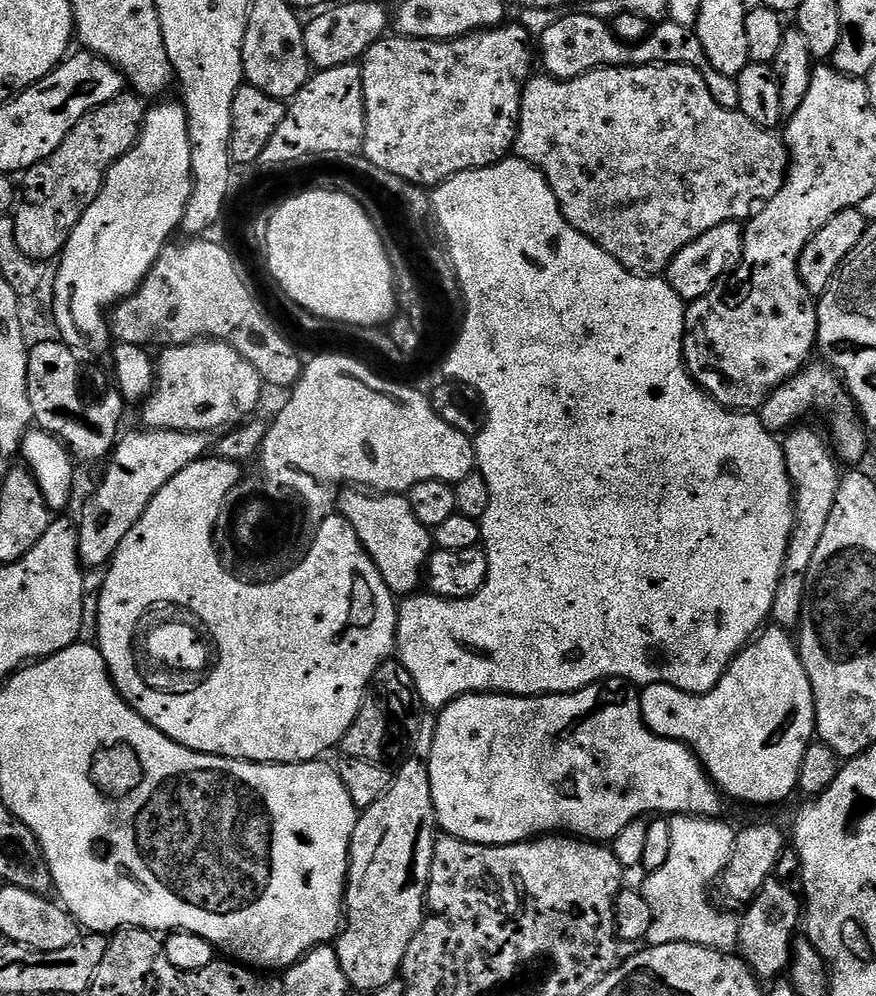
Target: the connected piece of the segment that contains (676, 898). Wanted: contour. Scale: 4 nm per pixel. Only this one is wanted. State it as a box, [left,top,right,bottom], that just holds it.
[642,816,740,953]

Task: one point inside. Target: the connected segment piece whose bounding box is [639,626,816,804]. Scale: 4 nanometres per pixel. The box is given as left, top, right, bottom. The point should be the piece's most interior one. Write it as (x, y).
(749, 733)

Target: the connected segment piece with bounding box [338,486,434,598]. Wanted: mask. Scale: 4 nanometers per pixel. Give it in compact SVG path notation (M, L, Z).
M348 486L339 493L338 504L339 502L339 515L345 516L350 522L350 526L354 526L354 534L358 534L358 538L362 542L366 554L374 562L374 566L378 566L388 589L400 598L413 595L419 589L416 588L419 584L421 587L422 577L428 567L428 557L434 551L434 536L426 525L418 522L414 510L410 510L407 495L377 494L371 490L357 490L355 487Z

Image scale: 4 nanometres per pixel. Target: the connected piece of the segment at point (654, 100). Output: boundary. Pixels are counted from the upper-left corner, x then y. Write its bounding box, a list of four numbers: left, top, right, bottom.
[515,64,788,277]

